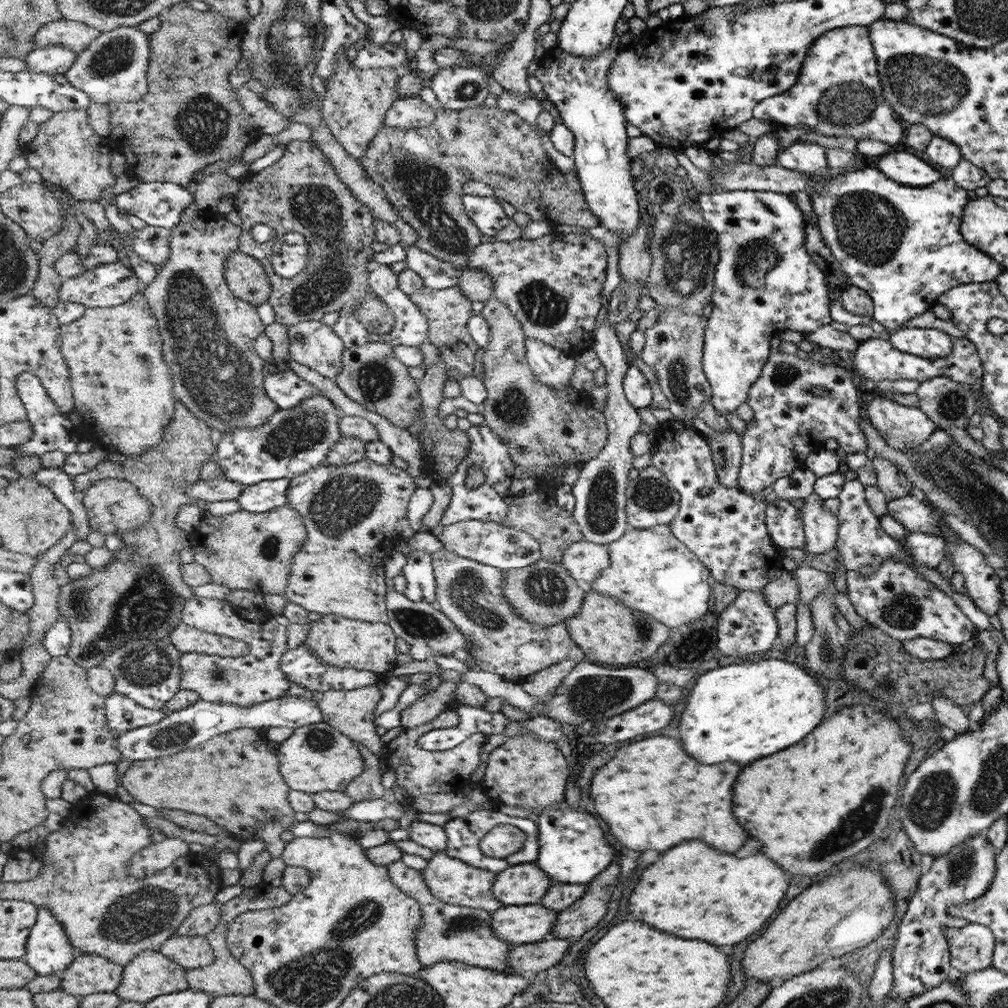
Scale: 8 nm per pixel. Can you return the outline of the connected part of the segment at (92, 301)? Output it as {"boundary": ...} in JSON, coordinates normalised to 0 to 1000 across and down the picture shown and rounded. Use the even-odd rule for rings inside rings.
{"boundary":[[[119,259],[95,265],[75,275],[65,276],[60,294],[61,300],[75,300],[83,302],[86,306],[108,306],[125,302],[129,296],[141,290],[142,286],[143,282],[136,272]]]}

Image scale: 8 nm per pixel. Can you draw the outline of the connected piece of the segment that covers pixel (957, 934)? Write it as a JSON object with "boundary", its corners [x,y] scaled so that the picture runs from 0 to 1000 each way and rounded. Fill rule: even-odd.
{"boundary":[[[964,915],[953,922],[938,922],[938,927],[940,927],[944,957],[947,960],[947,964],[964,965],[983,958],[988,934],[985,925],[979,919]]]}

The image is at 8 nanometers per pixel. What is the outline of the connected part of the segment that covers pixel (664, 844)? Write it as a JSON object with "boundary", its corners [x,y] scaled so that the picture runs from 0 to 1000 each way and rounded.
{"boundary":[[[653,729],[615,741],[606,753],[587,770],[583,788],[591,806],[603,817],[605,827],[625,843],[663,843],[679,833],[698,833],[712,843],[728,845],[740,833],[740,825],[730,817],[726,810],[726,778],[734,766],[732,756],[716,756],[708,760],[692,758],[679,744],[675,734]]]}

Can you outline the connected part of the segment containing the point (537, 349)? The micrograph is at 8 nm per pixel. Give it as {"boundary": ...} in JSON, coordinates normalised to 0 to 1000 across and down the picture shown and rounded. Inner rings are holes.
{"boundary":[[[523,334],[522,342],[524,360],[535,377],[550,386],[567,384],[567,375],[572,363],[571,355],[532,336]]]}

